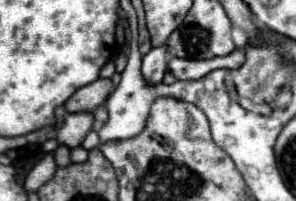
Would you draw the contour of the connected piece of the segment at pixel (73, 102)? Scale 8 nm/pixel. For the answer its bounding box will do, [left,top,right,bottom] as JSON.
[66,79,112,113]

